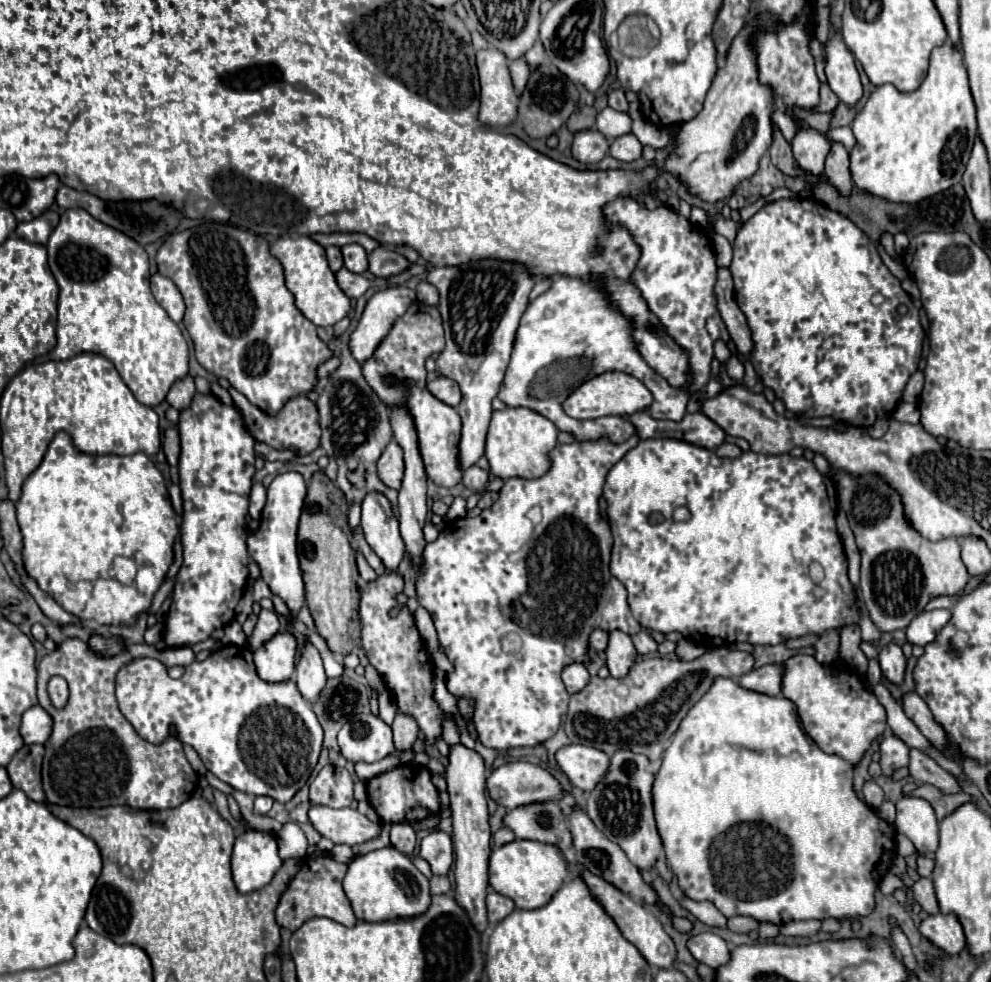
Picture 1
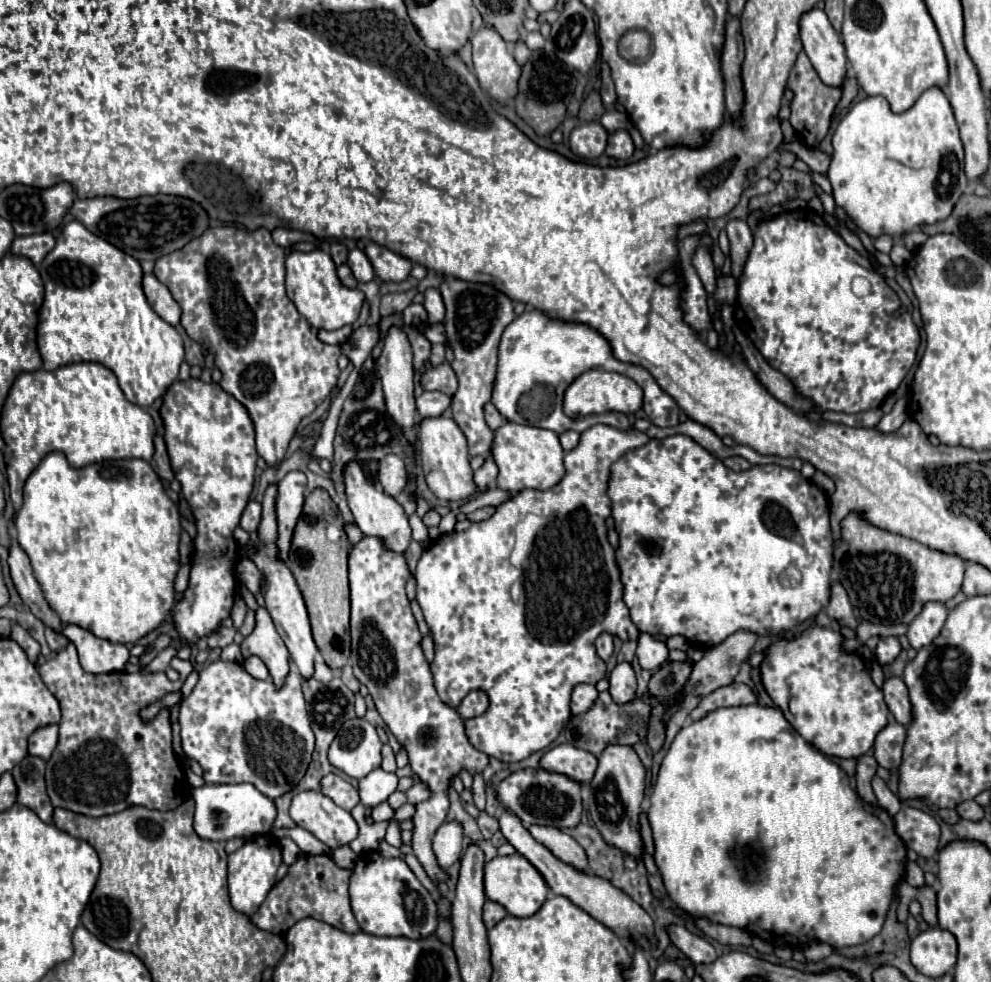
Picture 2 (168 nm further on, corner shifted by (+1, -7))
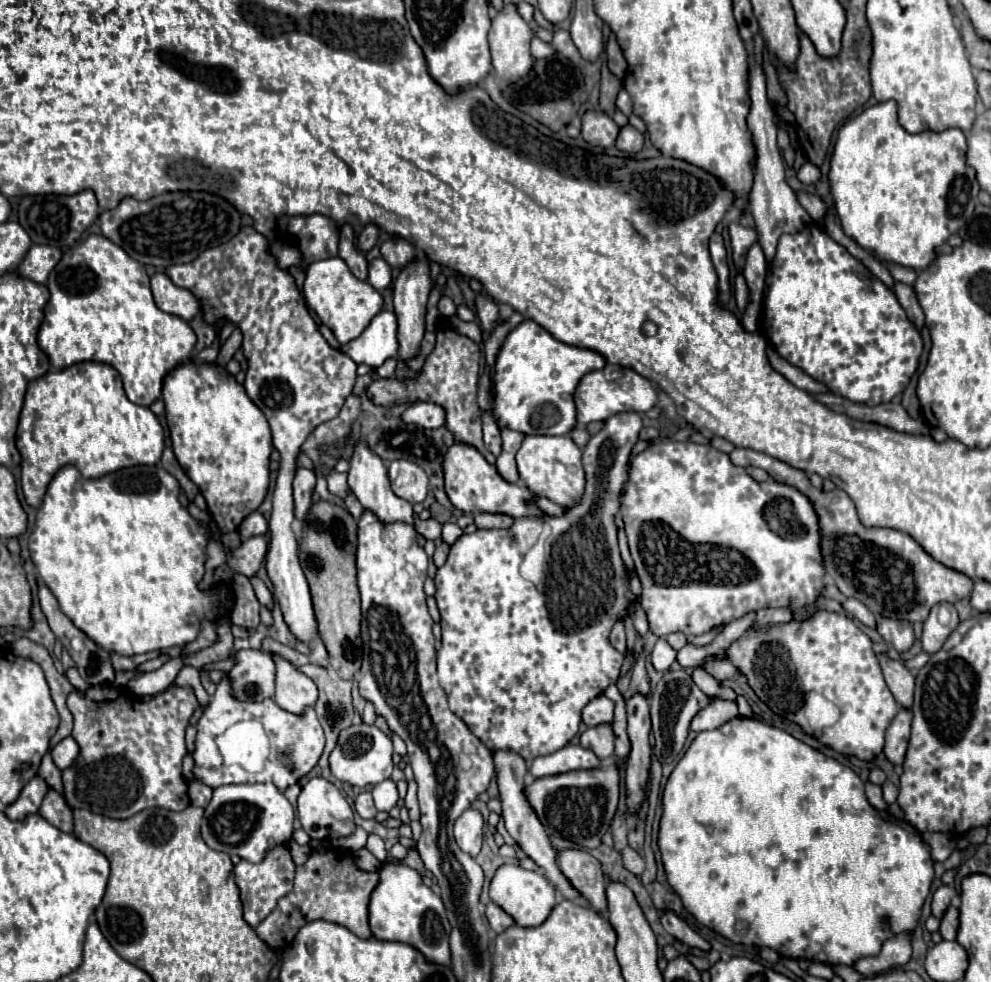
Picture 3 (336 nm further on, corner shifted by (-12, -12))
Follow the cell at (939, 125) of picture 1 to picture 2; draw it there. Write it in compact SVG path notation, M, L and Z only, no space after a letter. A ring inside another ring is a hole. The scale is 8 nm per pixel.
M935 87L927 89L919 101L901 115L889 109L885 97L867 97L859 101L839 121L831 145L833 153L827 179L833 187L835 205L841 207L857 229L867 233L871 239L889 235L897 241L905 233L919 229L919 225L933 225L947 219L967 189L967 177L963 173L963 143L959 139L953 109L943 91Z

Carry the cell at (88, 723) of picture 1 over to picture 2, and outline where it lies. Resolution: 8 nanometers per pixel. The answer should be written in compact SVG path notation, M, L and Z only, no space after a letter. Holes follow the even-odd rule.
M69 643L65 649L57 653L55 659L39 665L39 675L47 689L55 695L61 707L61 721L59 721L59 745L53 751L51 759L47 761L47 793L51 797L53 807L63 807L81 815L89 817L103 817L111 813L119 813L127 807L141 805L147 809L157 811L171 811L179 807L189 797L189 785L177 755L173 757L171 747L171 721L169 709L163 707L157 717L149 723L141 721L139 711L145 705L161 701L161 697L169 693L177 693L187 675L191 673L191 663L173 657L171 667L179 673L177 681L169 681L165 673L107 673L107 675L93 675L83 671L77 659L75 645Z

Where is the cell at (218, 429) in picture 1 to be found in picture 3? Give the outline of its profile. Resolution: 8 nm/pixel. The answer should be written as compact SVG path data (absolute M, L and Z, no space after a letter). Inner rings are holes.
M188 362L174 368L164 380L162 400L166 404L166 420L170 428L172 448L180 466L184 468L186 476L200 488L202 496L206 498L210 516L220 532L236 532L242 520L258 510L268 492L272 440L266 416L260 412L258 406L254 406L254 402L246 396L246 390L234 380L234 376L228 376L224 368L214 364L198 366L194 362Z

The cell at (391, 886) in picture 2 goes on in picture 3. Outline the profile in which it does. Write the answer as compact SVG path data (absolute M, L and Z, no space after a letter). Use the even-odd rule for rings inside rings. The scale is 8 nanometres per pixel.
M384 864L378 870L378 874L380 874L380 882L378 882L378 886L374 888L374 892L370 896L370 928L372 928L372 934L378 940L396 940L396 942L412 944L414 948L424 952L430 962L450 964L450 946L448 946L450 922L446 918L446 908L442 904L442 898L438 894L434 894L422 882L422 876L416 870L412 870L404 864Z

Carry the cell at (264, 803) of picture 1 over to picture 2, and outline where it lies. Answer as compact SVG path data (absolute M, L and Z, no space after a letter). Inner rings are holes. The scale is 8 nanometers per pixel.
M251 783L233 785L203 785L193 791L195 799L195 833L207 841L229 841L235 837L250 839L253 835L269 833L277 817L275 803L255 789Z

